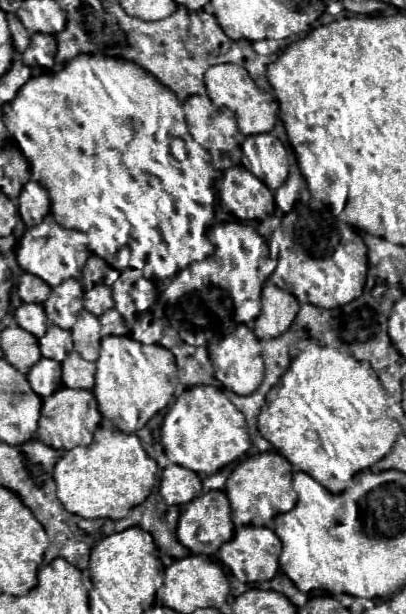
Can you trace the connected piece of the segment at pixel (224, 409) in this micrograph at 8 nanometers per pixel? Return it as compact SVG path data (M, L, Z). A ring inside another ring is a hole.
M189 387L177 395L167 409L161 427L161 445L169 463L193 469L195 473L217 473L249 451L251 439L243 413L215 387Z

